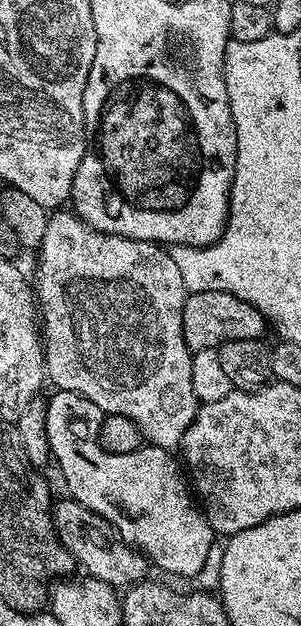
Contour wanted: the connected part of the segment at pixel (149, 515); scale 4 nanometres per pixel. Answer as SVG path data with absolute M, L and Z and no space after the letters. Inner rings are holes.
M55 389L53 393L46 406L46 442L58 461L58 470L62 473L63 480L66 481L66 490L70 493L67 495L103 518L109 526L113 526L115 535L121 541L134 547L138 553L145 554L164 573L175 574L178 578L197 579L204 560L208 560L208 548L216 545L216 535L184 477L179 459L171 451L149 444L127 454L108 452L98 439L104 417L101 408L92 404L92 400L81 398L76 392Z

